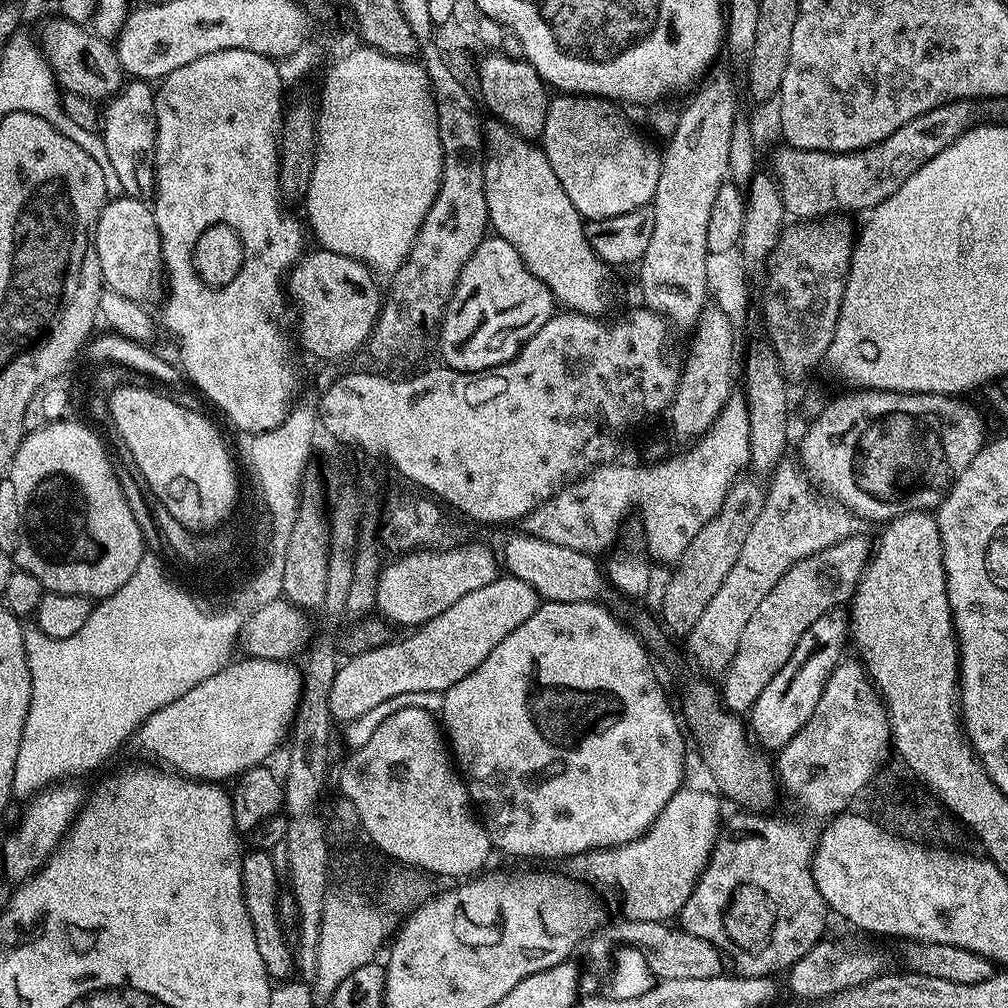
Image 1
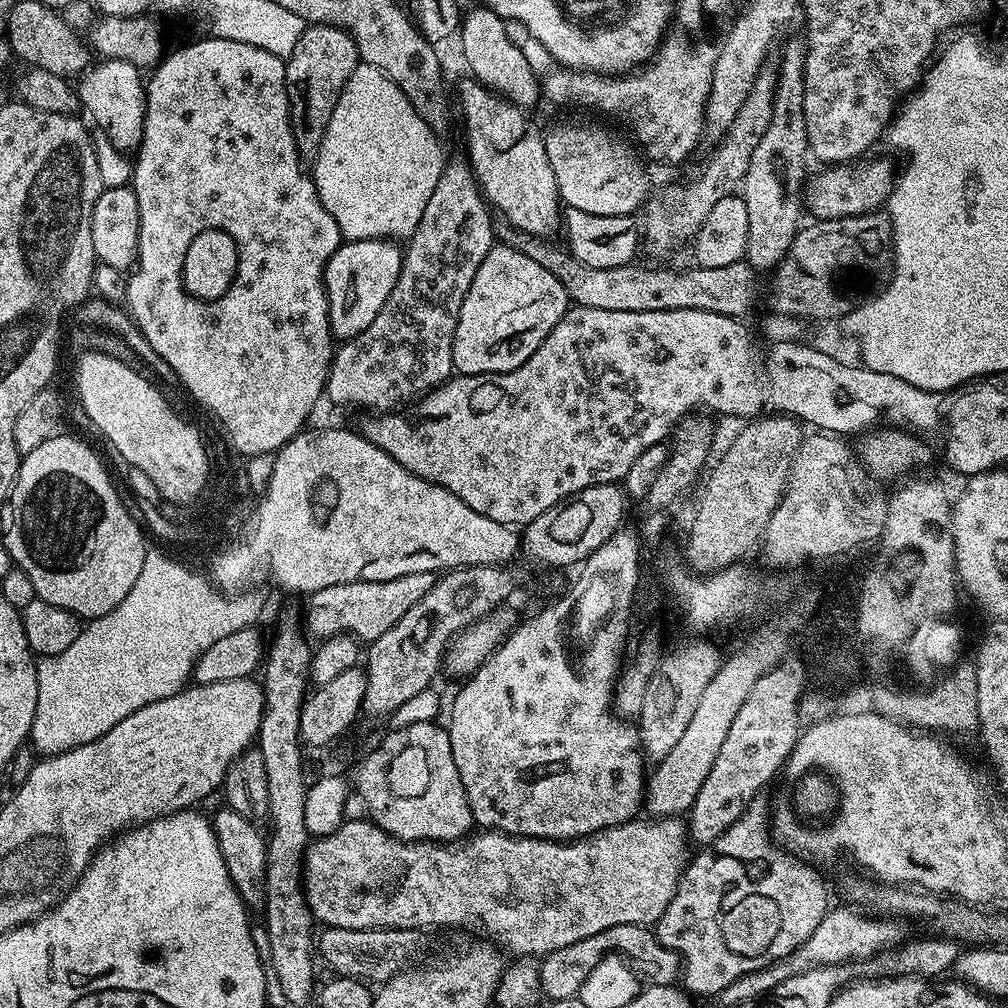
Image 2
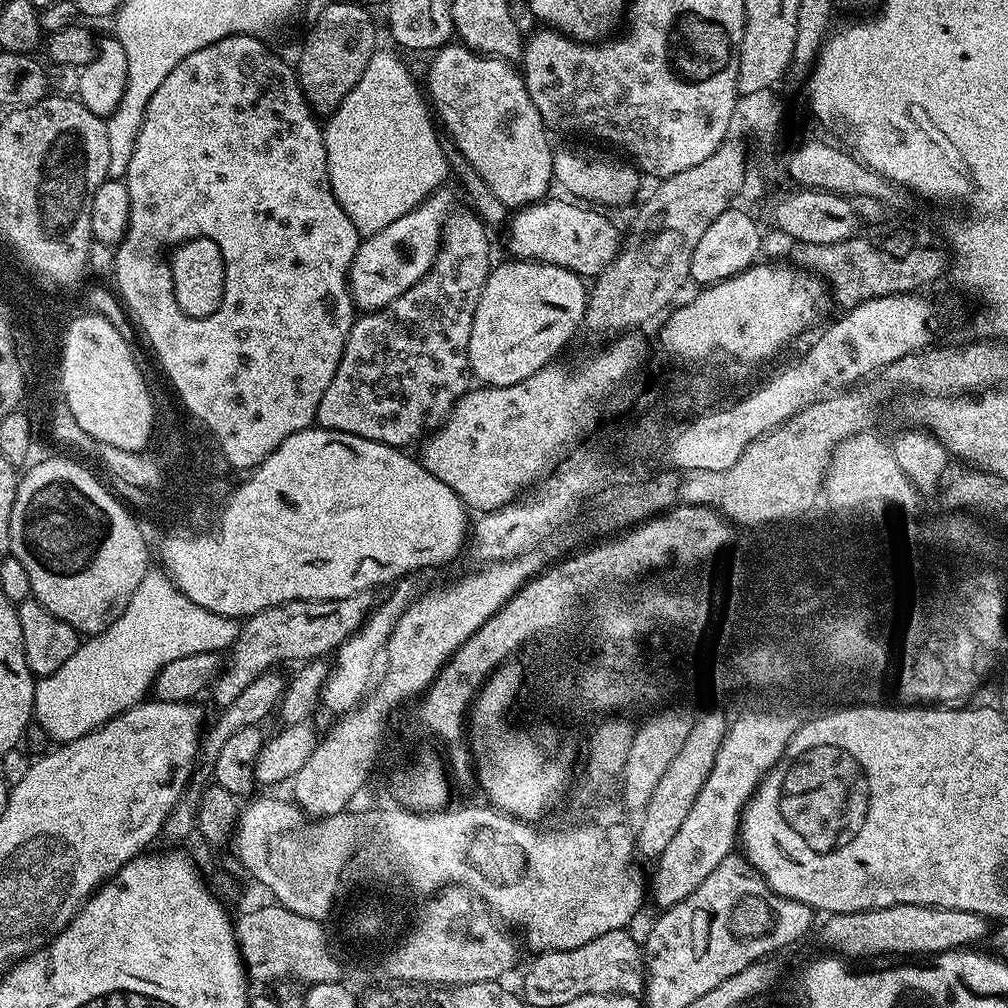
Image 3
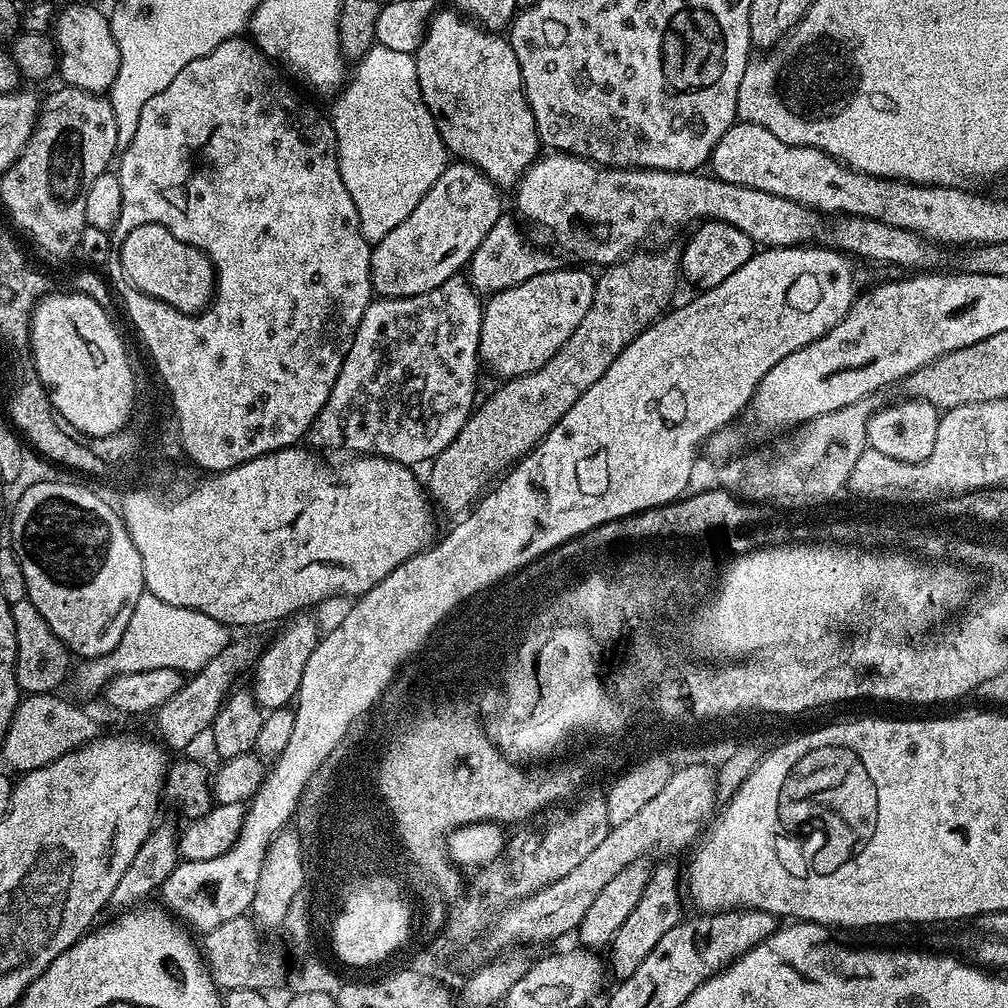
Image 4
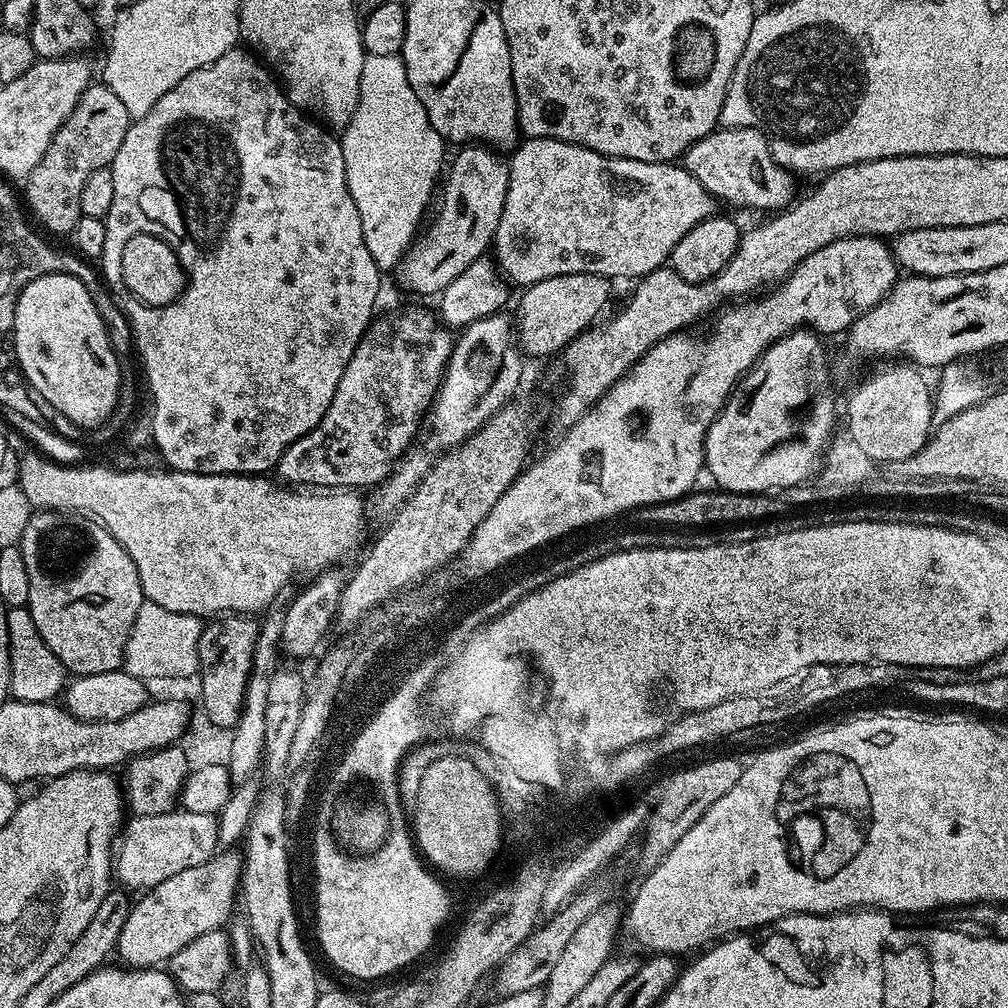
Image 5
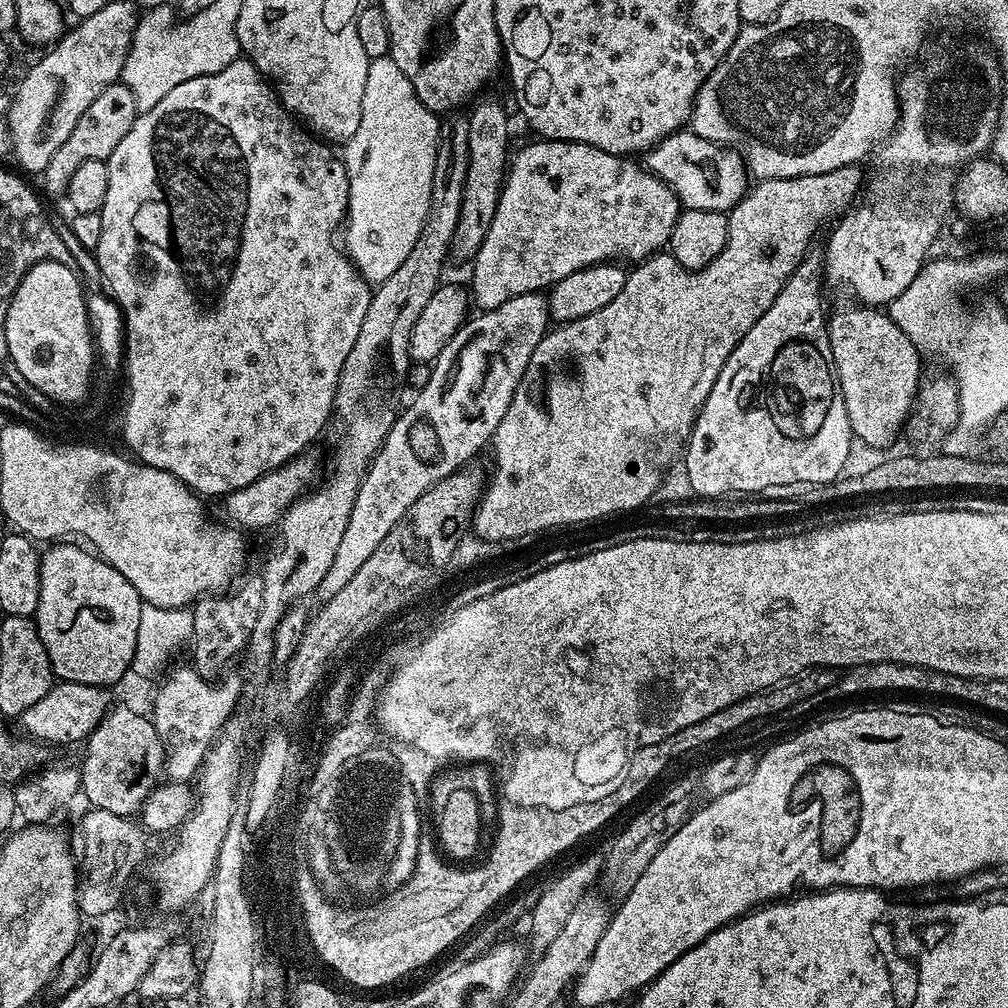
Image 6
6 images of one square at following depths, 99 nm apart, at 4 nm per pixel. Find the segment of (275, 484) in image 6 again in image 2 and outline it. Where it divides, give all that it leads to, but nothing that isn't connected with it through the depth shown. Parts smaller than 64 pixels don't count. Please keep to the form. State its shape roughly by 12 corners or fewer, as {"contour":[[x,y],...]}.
{"contour":[[449,159],[326,400],[383,414],[454,372],[494,216]]}

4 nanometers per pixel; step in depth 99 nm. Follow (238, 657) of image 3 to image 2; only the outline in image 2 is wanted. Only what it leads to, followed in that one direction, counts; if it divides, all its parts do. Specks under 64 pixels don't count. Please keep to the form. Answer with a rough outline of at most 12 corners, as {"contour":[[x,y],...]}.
{"contour":[[433,573],[326,586],[307,597],[323,642],[382,638],[431,590]]}

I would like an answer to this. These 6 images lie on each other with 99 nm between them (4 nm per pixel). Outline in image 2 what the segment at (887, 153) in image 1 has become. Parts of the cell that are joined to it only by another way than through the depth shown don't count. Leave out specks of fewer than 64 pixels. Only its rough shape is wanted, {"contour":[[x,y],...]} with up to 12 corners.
{"contour":[[888,160],[828,166],[803,189],[817,221],[874,212],[898,176]]}

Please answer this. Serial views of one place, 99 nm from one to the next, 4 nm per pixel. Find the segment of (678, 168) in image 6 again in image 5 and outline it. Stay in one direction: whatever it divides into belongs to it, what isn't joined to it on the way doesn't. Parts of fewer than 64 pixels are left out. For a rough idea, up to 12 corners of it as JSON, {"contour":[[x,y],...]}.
{"contour":[[717,127],[682,166],[717,201],[783,210],[797,177],[759,128]]}

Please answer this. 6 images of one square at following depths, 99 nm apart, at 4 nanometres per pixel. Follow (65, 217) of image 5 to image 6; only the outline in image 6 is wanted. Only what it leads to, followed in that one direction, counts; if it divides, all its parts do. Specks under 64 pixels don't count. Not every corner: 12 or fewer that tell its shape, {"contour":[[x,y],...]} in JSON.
{"contour":[[123,82],[106,86],[42,174],[67,193],[82,162],[107,160],[138,109]]}

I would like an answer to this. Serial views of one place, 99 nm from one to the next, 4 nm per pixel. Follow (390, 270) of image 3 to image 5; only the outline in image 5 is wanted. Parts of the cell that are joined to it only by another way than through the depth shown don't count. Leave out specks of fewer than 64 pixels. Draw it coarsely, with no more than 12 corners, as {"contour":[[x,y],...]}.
{"contour":[[475,142],[394,268],[435,297],[493,247],[508,160]]}

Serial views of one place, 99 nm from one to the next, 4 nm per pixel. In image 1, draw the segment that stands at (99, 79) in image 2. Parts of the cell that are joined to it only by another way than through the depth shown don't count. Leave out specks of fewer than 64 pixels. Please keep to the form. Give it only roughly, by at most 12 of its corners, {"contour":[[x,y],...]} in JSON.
{"contour":[[129,79],[98,131],[121,193],[154,192],[156,94]]}

